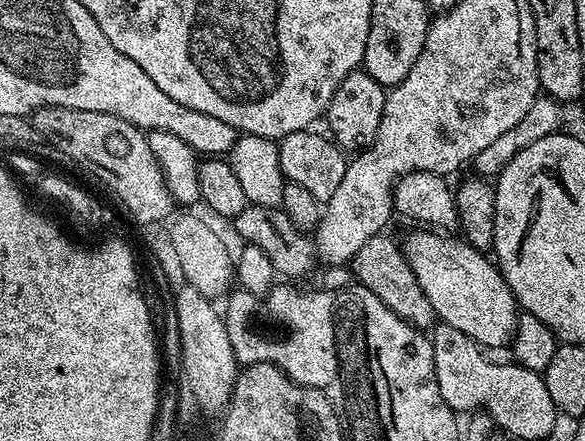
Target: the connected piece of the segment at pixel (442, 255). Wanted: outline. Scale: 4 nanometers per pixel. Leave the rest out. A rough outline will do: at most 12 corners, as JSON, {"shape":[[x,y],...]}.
{"shape":[[429,227],[403,241],[434,314],[486,350],[519,306],[500,268]]}

